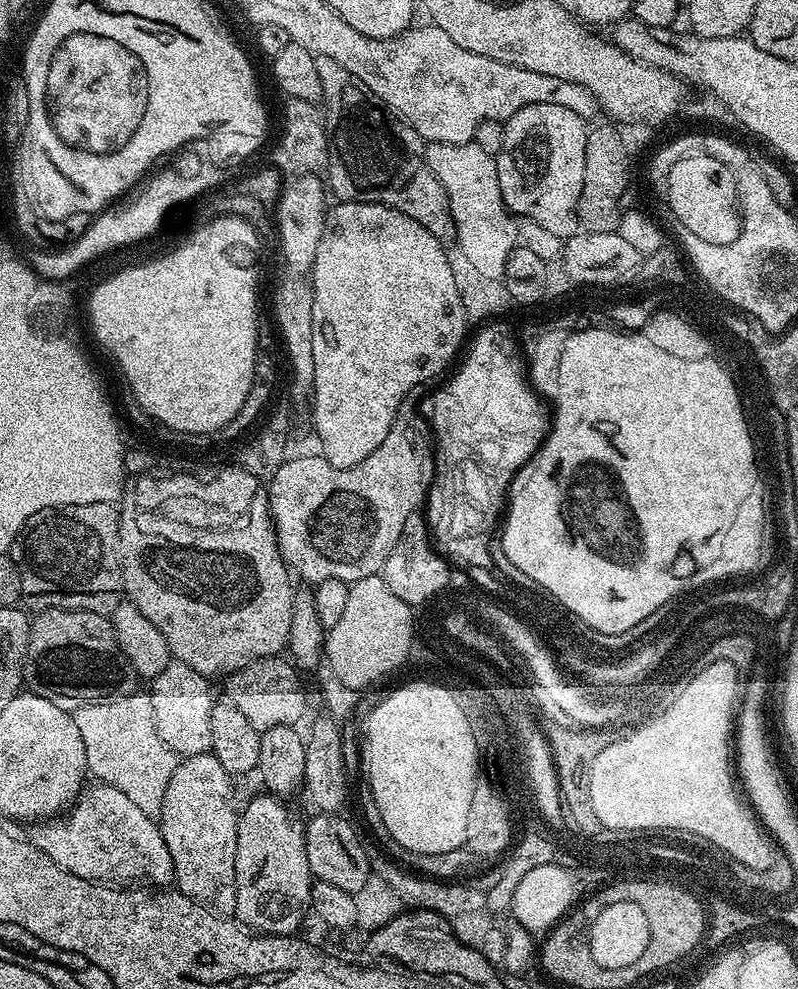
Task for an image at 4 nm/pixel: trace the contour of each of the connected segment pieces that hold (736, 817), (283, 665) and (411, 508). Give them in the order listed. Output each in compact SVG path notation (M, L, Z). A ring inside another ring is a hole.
M728 658L705 663L696 674L692 681L685 683L684 696L676 700L676 708L671 708L668 716L660 719L660 724L644 728L644 732L634 730L613 739L606 750L594 758L594 770L590 770L590 802L594 802L594 814L600 812L604 820L618 822L621 828L636 826L648 829L658 826L668 827L677 833L693 832L694 837L700 840L712 836L720 848L728 848L732 856L740 856L740 860L748 864L750 854L774 853L771 850L762 852L773 841L757 817L748 820L753 811L734 779L730 741L734 736L734 713L738 708L738 693L741 691L740 676Z
M283 655L258 658L236 672L227 673L223 681L228 691L227 703L233 704L260 733L270 730L270 726L299 725L304 716L304 688L299 675L291 659Z
M408 404L403 405L404 408L398 406L400 420L408 420L408 424L400 424L400 420L394 418L390 434L386 434L382 446L378 446L370 458L349 468L332 465L332 504L340 504L340 520L336 520L336 528L332 528L332 524L316 524L316 528L308 524L308 464L294 464L288 458L270 477L269 484L272 485L266 489L268 515L276 529L278 550L284 563L308 586L330 578L355 582L377 575L386 558L390 558L390 550L394 550L402 526L406 526L406 518L420 512L427 501L435 474L434 437L421 409L412 412ZM348 512L368 512L368 516L372 516L372 512L376 512L376 516L392 512L392 524L388 524L388 520L372 524L372 520L364 520L364 516L352 520ZM348 520L352 520L352 524L348 524Z

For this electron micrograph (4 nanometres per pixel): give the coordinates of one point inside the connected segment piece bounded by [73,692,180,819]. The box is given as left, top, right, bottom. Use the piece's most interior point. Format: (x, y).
(123, 748)

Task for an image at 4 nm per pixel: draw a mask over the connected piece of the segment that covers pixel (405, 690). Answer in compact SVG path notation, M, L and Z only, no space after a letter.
M416 680L413 684L404 684L401 688L396 688L372 713L368 716L368 725L364 728L364 764L368 767L368 788L372 791L372 800L376 803L376 812L380 815L380 820L384 823L384 828L401 844L401 849L410 852L425 852L426 854L442 854L446 850L454 850L455 848L465 847L464 839L466 838L466 826L467 819L469 818L468 812L468 792L472 792L472 736L468 736L468 724L464 724L464 716L460 714L460 709L454 708L453 706L446 704L444 695L440 690L440 682L430 682L427 684L424 680Z

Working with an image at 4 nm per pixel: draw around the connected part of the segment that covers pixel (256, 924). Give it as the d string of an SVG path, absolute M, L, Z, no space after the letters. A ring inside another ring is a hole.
M273 794L256 796L248 805L243 805L236 821L236 853L234 874L236 875L235 919L245 928L265 936L291 936L299 933L300 919L309 915L312 902L314 877L310 862L306 858L303 827L292 817L285 801Z

